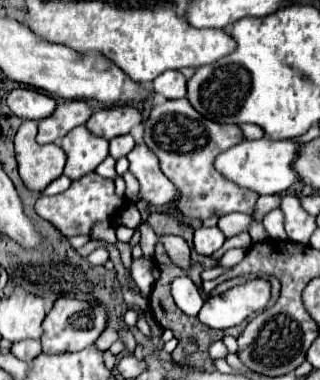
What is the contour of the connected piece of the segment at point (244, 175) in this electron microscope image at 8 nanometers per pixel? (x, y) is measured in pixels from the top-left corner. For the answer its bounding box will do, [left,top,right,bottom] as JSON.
[215,139,299,195]

